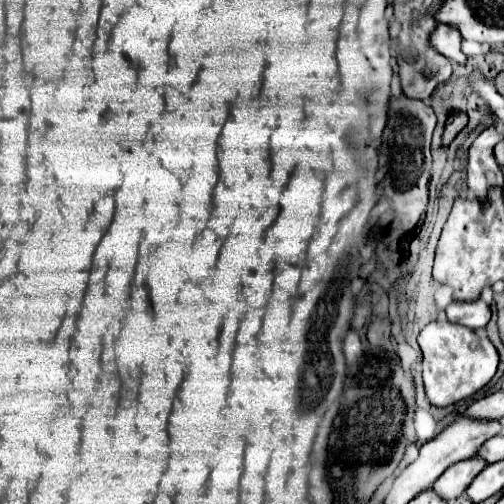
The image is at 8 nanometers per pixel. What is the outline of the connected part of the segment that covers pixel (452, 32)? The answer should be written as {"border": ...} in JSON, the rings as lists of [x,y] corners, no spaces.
{"border":[[[438,25],[436,31],[430,35],[430,43],[440,55],[462,65],[466,63],[466,55],[460,51],[460,41],[462,41],[460,33],[448,25]]]}

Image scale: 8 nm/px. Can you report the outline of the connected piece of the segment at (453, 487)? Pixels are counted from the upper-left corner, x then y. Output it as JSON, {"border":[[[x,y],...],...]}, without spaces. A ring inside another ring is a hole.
{"border":[[[480,457],[454,463],[452,467],[448,467],[448,471],[444,471],[436,479],[436,483],[432,485],[432,489],[436,489],[436,495],[440,495],[444,501],[452,501],[452,499],[460,497],[466,491],[466,487],[472,483],[472,479],[484,467],[486,467],[486,461],[480,459]]]}

